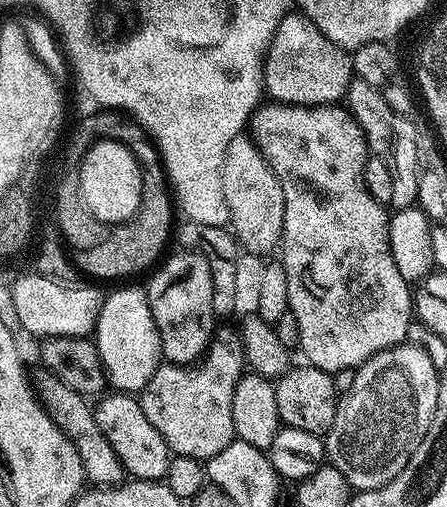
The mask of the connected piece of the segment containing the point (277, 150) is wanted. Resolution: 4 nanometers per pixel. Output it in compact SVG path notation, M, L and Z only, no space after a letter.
M264 104L250 119L250 137L272 170L290 172L292 164L296 162L294 154L324 154L324 170L334 170L334 212L338 214L338 234L334 236L334 244L328 244L324 250L314 250L312 242L300 240L304 242L304 248L282 248L288 285L288 309L294 312L294 320L298 320L298 350L308 357L305 358L307 365L329 372L355 370L375 354L401 345L408 337L408 325L414 320L414 294L402 272L394 268L394 256L390 256L389 211L384 211L387 209L375 202L364 186L364 165L370 151L360 126L340 104Z

